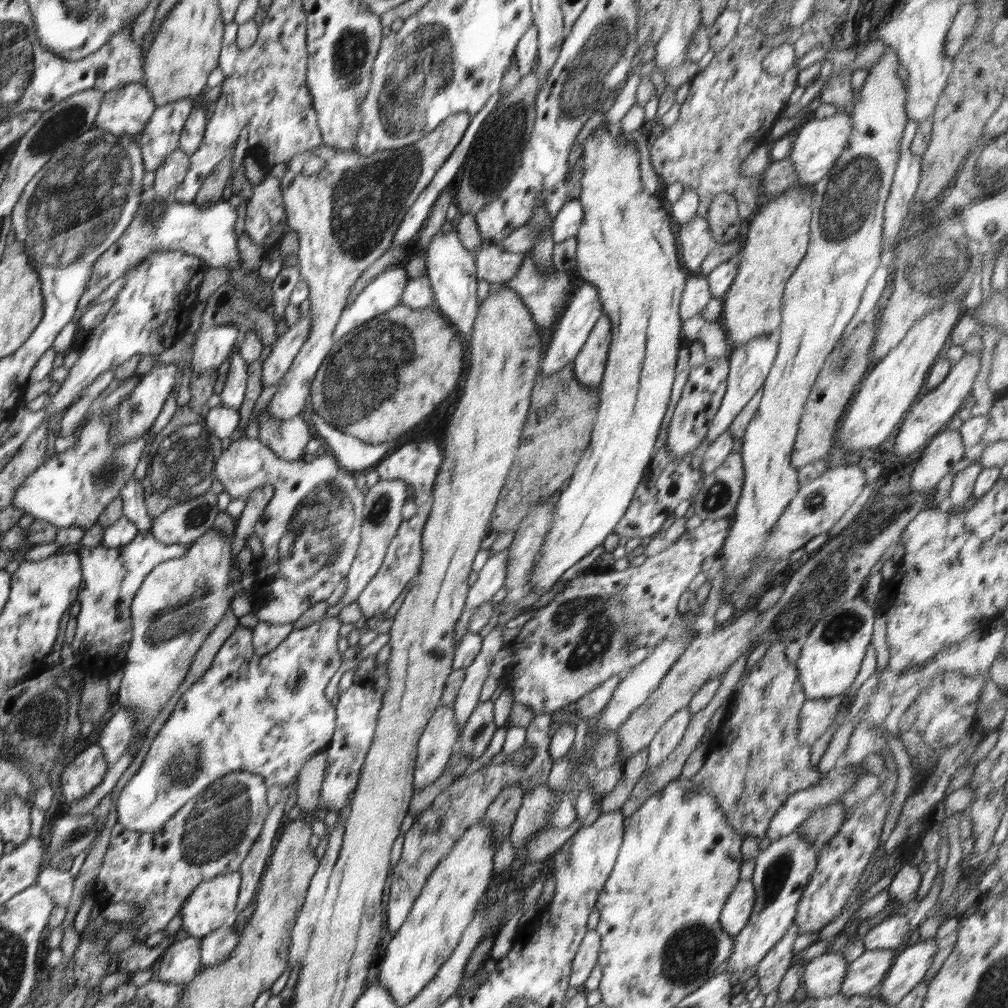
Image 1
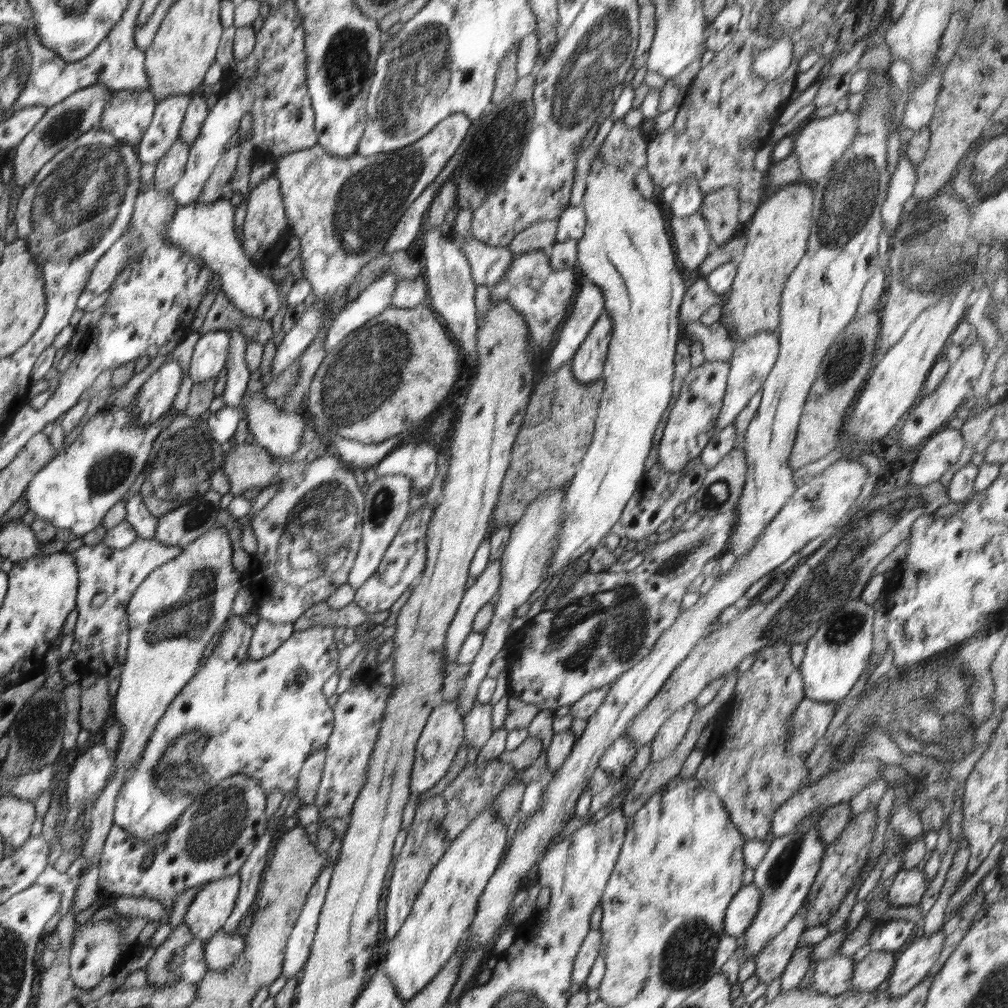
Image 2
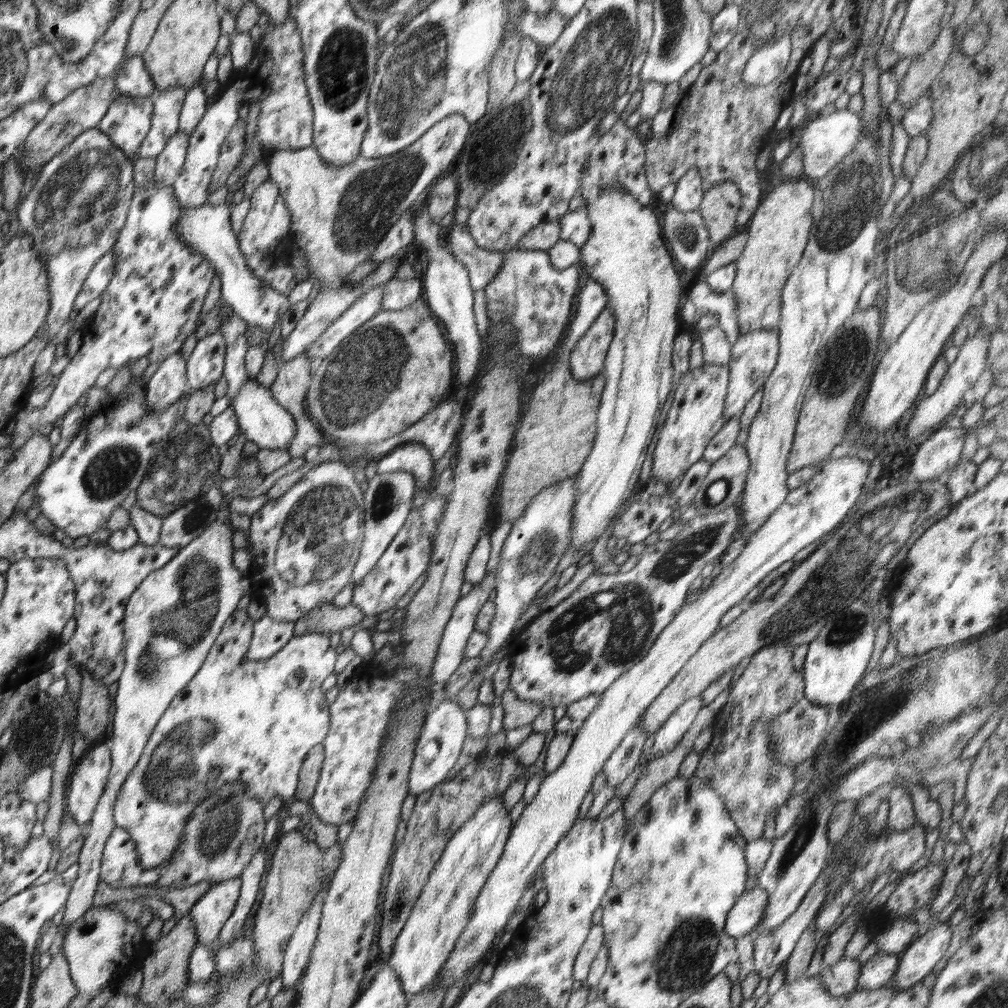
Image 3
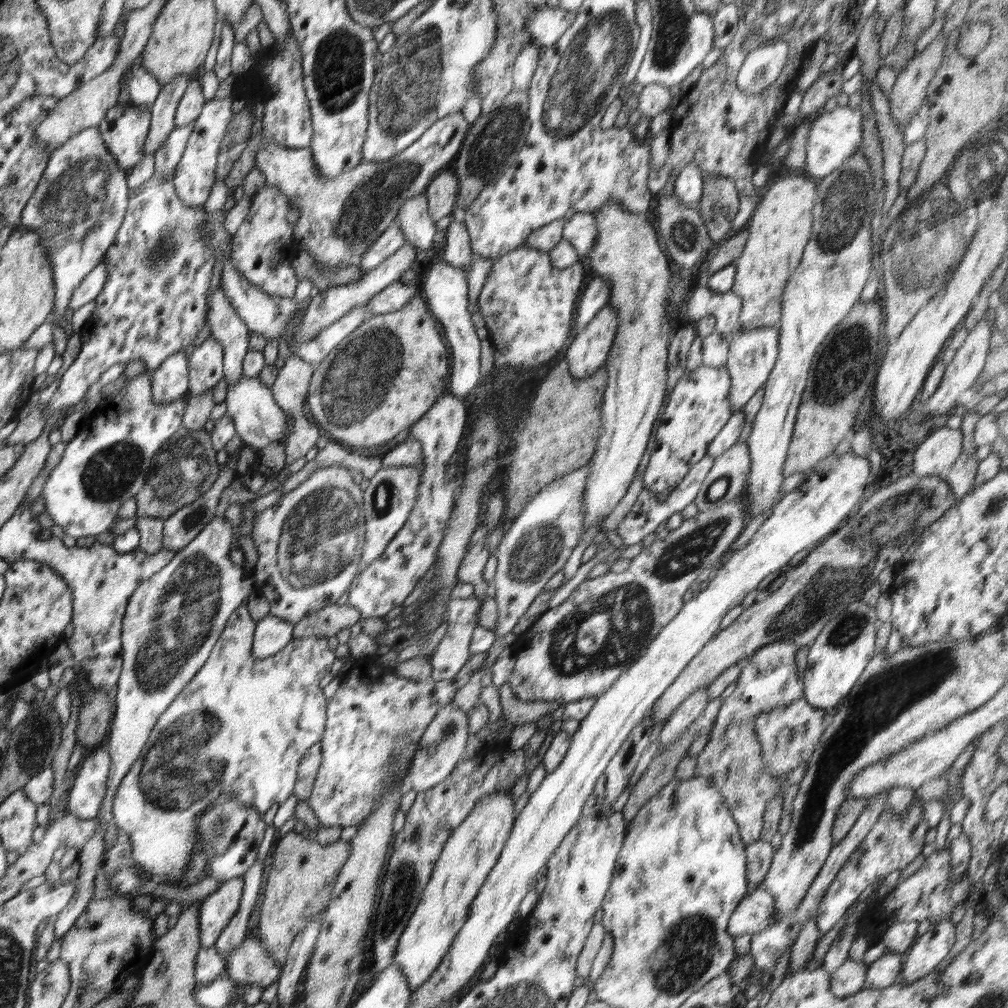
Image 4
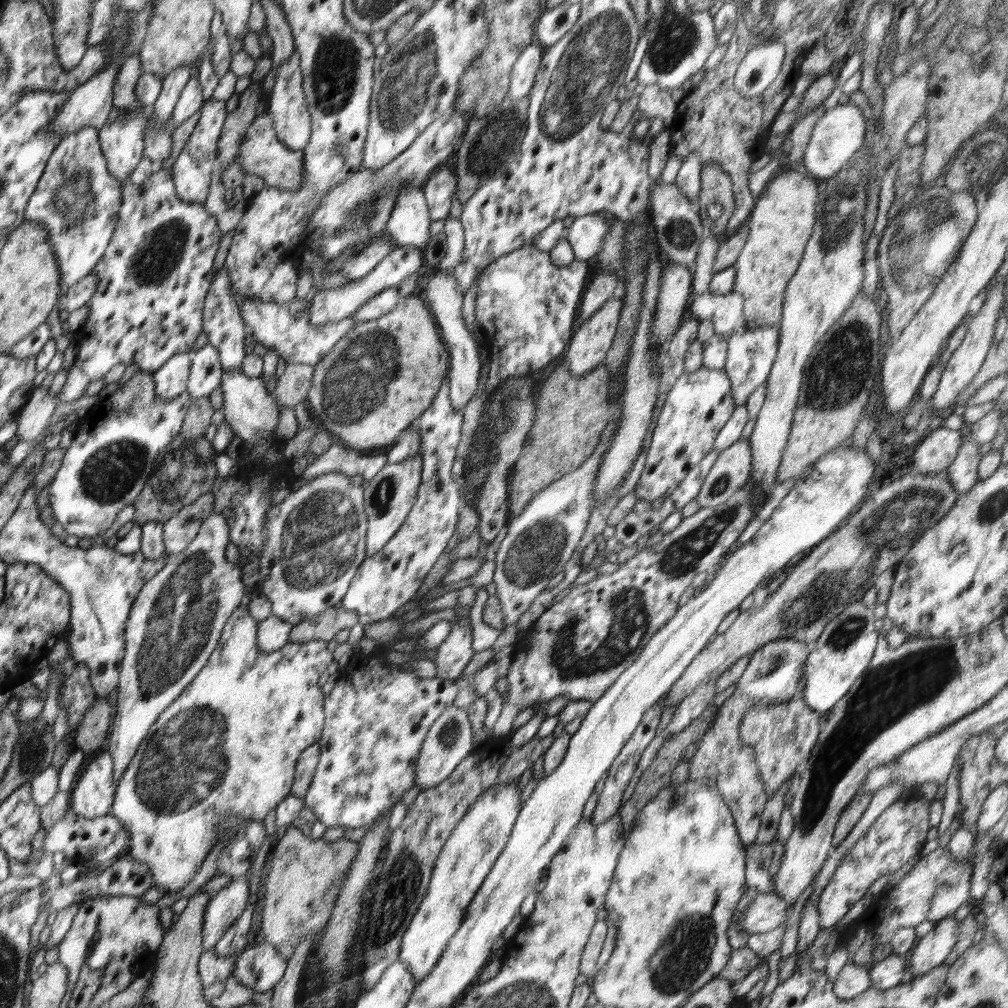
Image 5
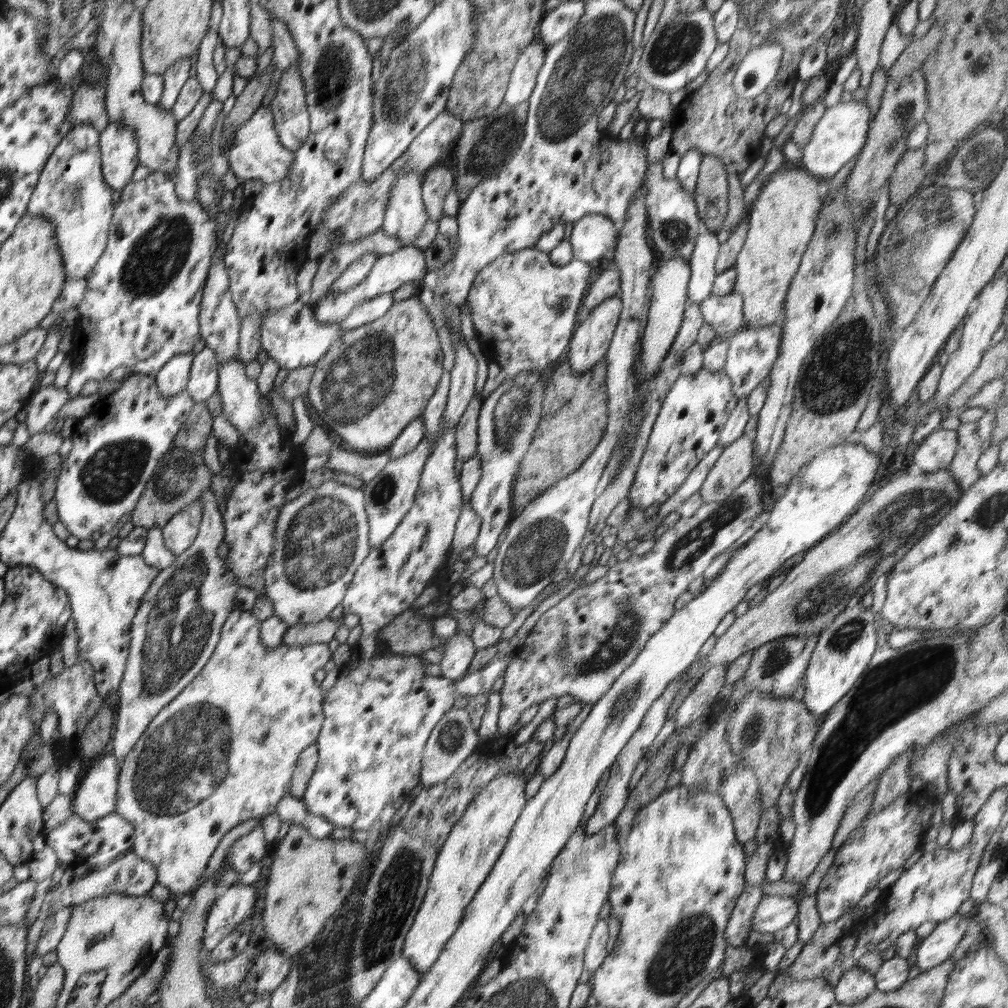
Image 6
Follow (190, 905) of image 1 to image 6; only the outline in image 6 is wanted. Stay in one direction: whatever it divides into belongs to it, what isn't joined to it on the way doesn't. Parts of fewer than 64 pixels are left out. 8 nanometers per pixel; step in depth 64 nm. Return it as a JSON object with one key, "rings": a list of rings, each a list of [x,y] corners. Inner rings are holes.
{"rings":[[[238,881],[230,888],[227,888],[224,894],[218,895],[206,919],[202,943],[203,953],[210,952],[213,948],[216,948],[220,941],[224,940],[231,932],[234,932],[234,930],[252,915],[256,898],[257,893],[254,886],[244,885],[244,883],[238,883]]]}

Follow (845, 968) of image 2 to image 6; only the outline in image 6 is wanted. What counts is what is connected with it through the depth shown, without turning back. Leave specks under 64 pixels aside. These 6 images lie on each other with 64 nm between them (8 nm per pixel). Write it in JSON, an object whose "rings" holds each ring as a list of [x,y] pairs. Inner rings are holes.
{"rings":[[[855,966],[844,972],[839,983],[833,988],[834,1000],[842,1004],[855,1004],[875,990],[875,975]]]}

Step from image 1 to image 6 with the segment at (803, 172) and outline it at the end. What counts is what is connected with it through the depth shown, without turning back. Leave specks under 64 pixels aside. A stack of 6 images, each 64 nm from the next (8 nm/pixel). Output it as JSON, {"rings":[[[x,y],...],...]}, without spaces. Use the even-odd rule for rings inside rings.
{"rings":[[[852,99],[850,102],[840,102],[832,108],[827,108],[825,114],[817,122],[812,137],[802,152],[801,160],[807,173],[827,180],[834,177],[846,163],[862,151],[867,140],[870,123],[870,110],[864,102]]]}

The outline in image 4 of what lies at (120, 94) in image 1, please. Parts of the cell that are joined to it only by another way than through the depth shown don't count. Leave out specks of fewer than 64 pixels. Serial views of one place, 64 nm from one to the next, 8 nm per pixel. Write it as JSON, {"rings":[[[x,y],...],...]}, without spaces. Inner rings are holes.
{"rings":[[[119,99],[114,107],[108,110],[106,117],[100,122],[97,127],[105,138],[110,152],[118,158],[119,168],[121,171],[130,171],[143,158],[144,144],[149,134],[151,124],[151,107],[140,106],[132,102],[126,102]]]}

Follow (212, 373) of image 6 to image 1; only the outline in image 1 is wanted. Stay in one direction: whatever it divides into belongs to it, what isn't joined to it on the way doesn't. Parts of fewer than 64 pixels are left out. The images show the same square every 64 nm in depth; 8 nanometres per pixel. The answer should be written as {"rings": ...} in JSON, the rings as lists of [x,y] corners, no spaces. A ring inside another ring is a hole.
{"rings":[[[233,322],[214,326],[207,331],[198,330],[196,335],[191,359],[191,372],[195,374],[217,370],[231,355],[238,338],[242,337],[242,333]]]}

